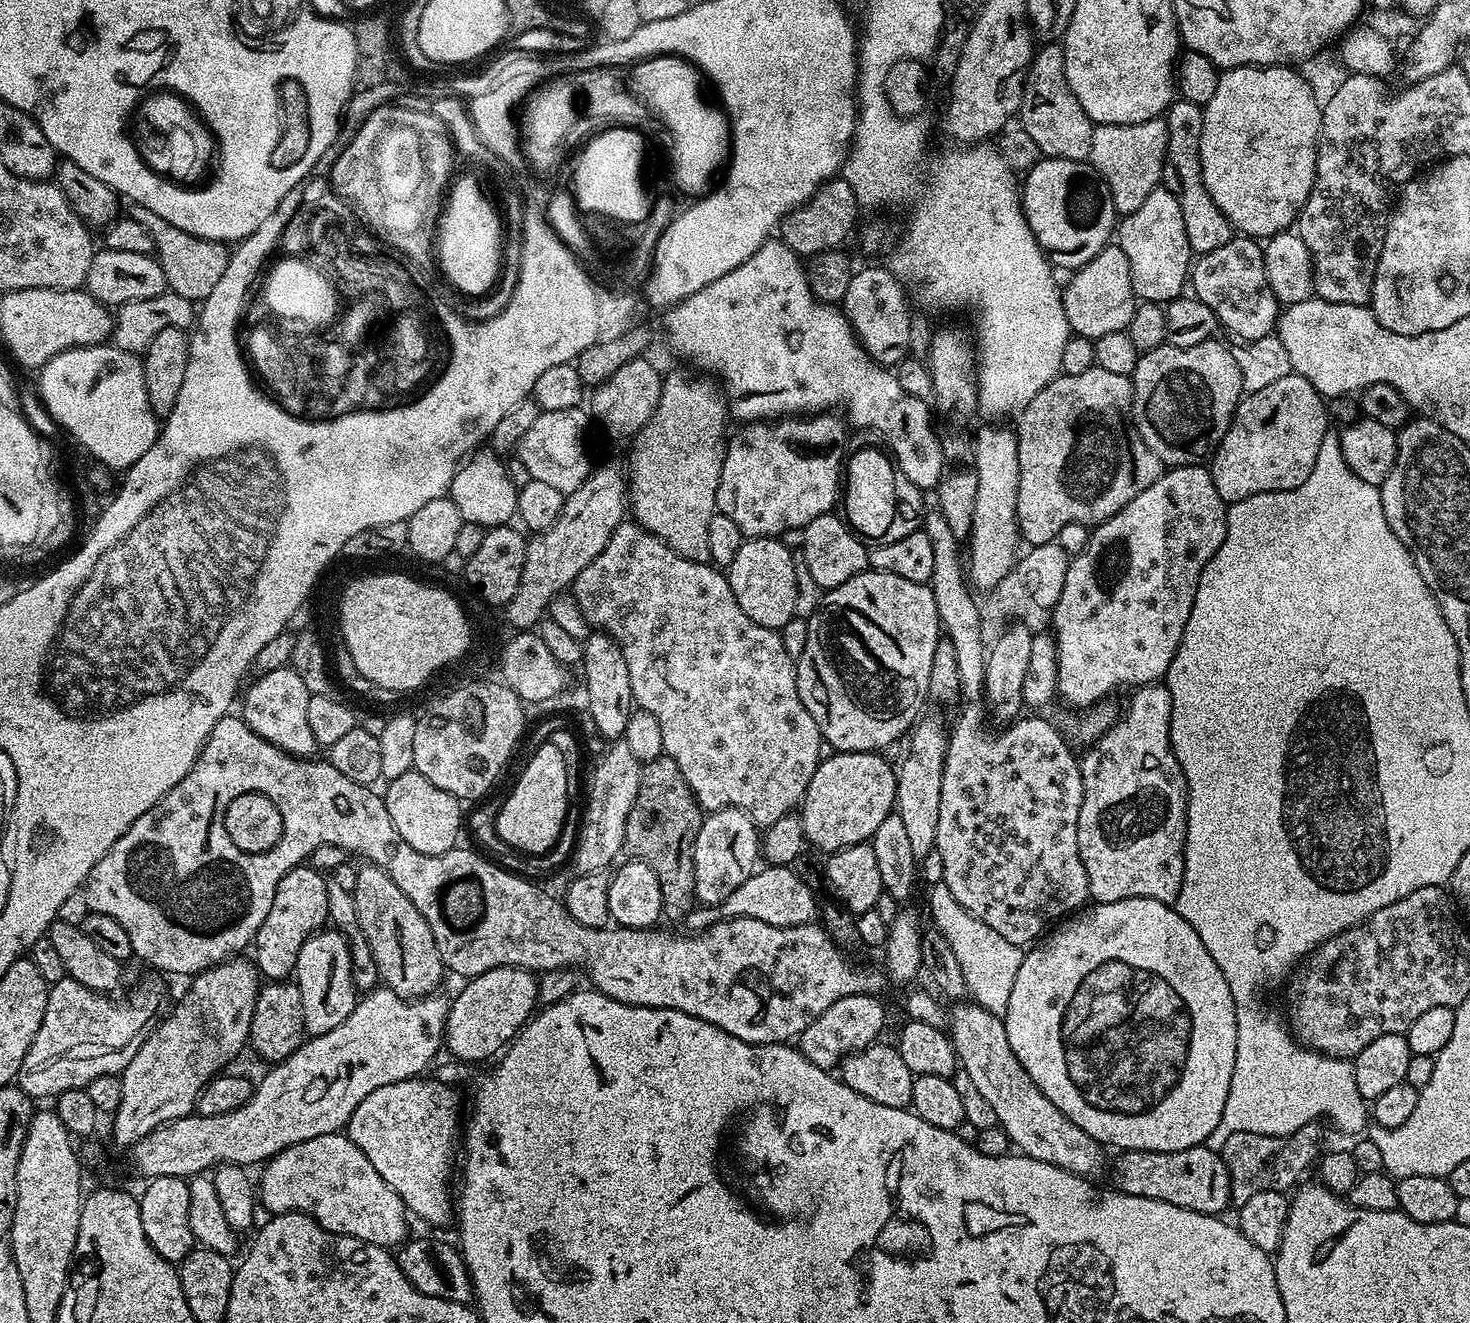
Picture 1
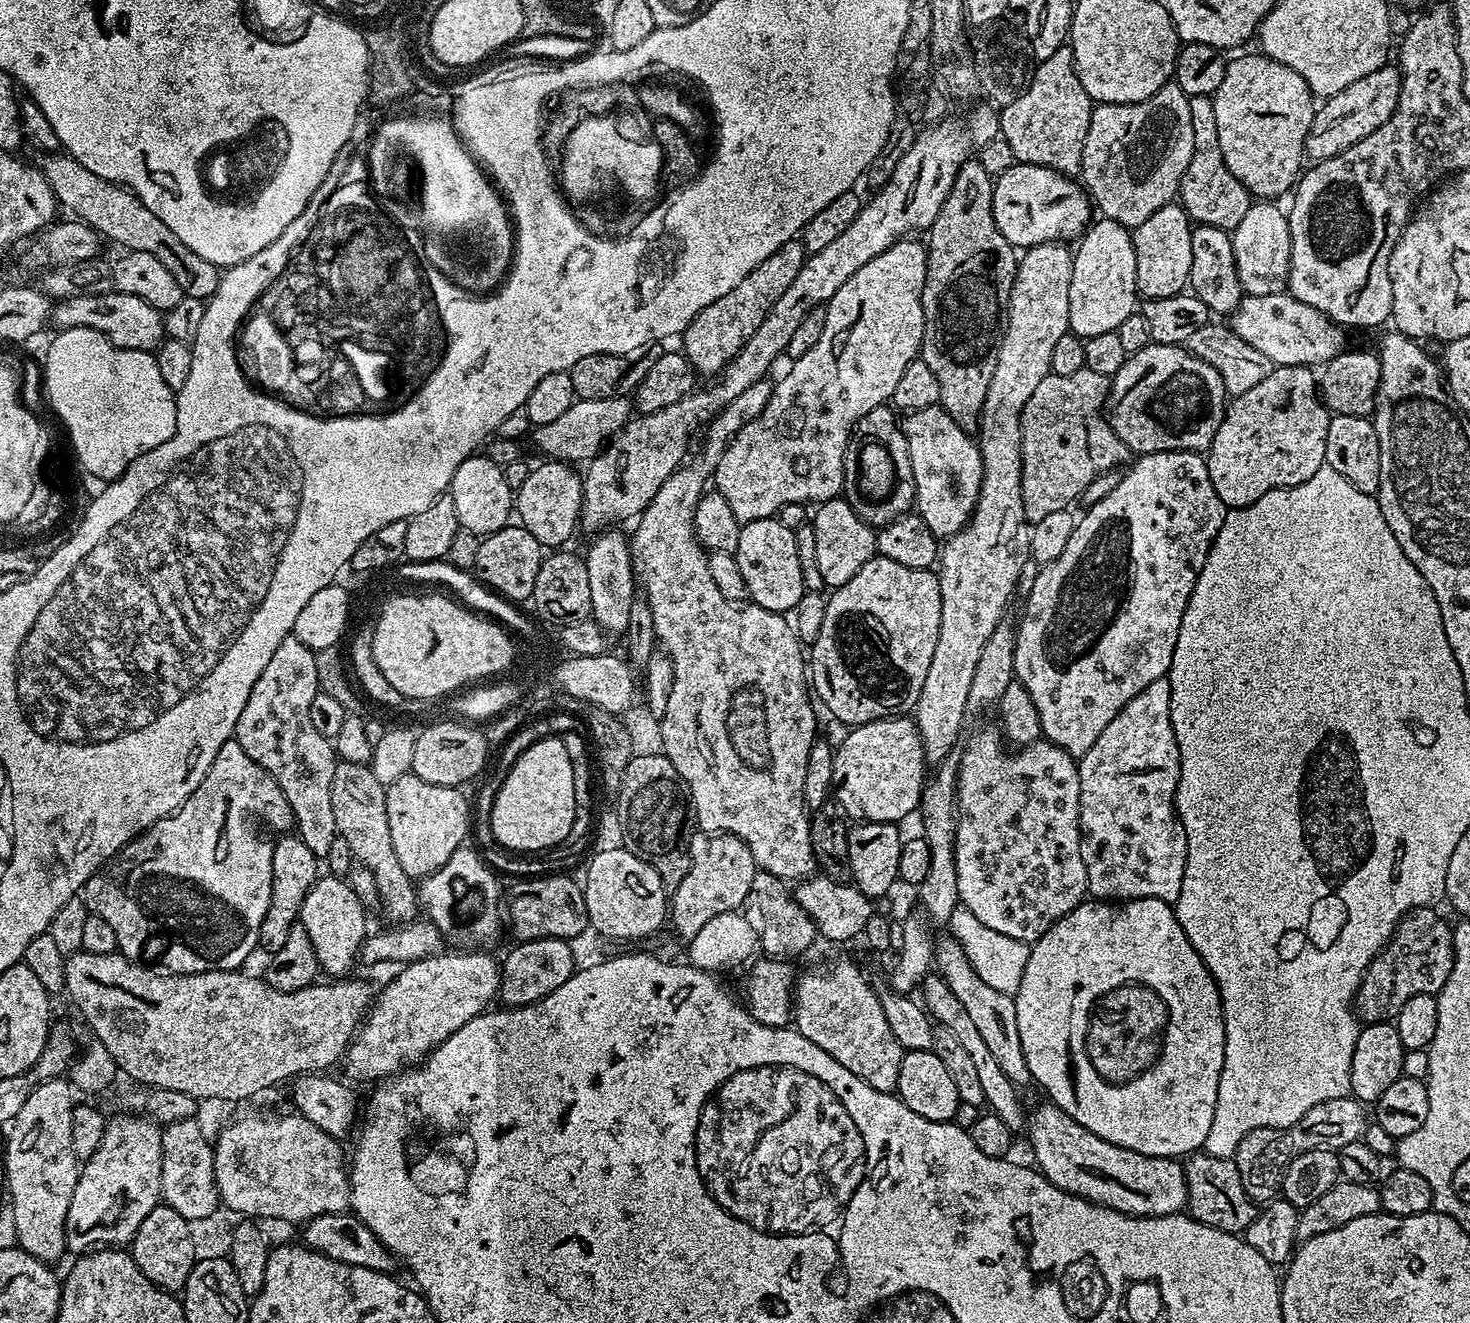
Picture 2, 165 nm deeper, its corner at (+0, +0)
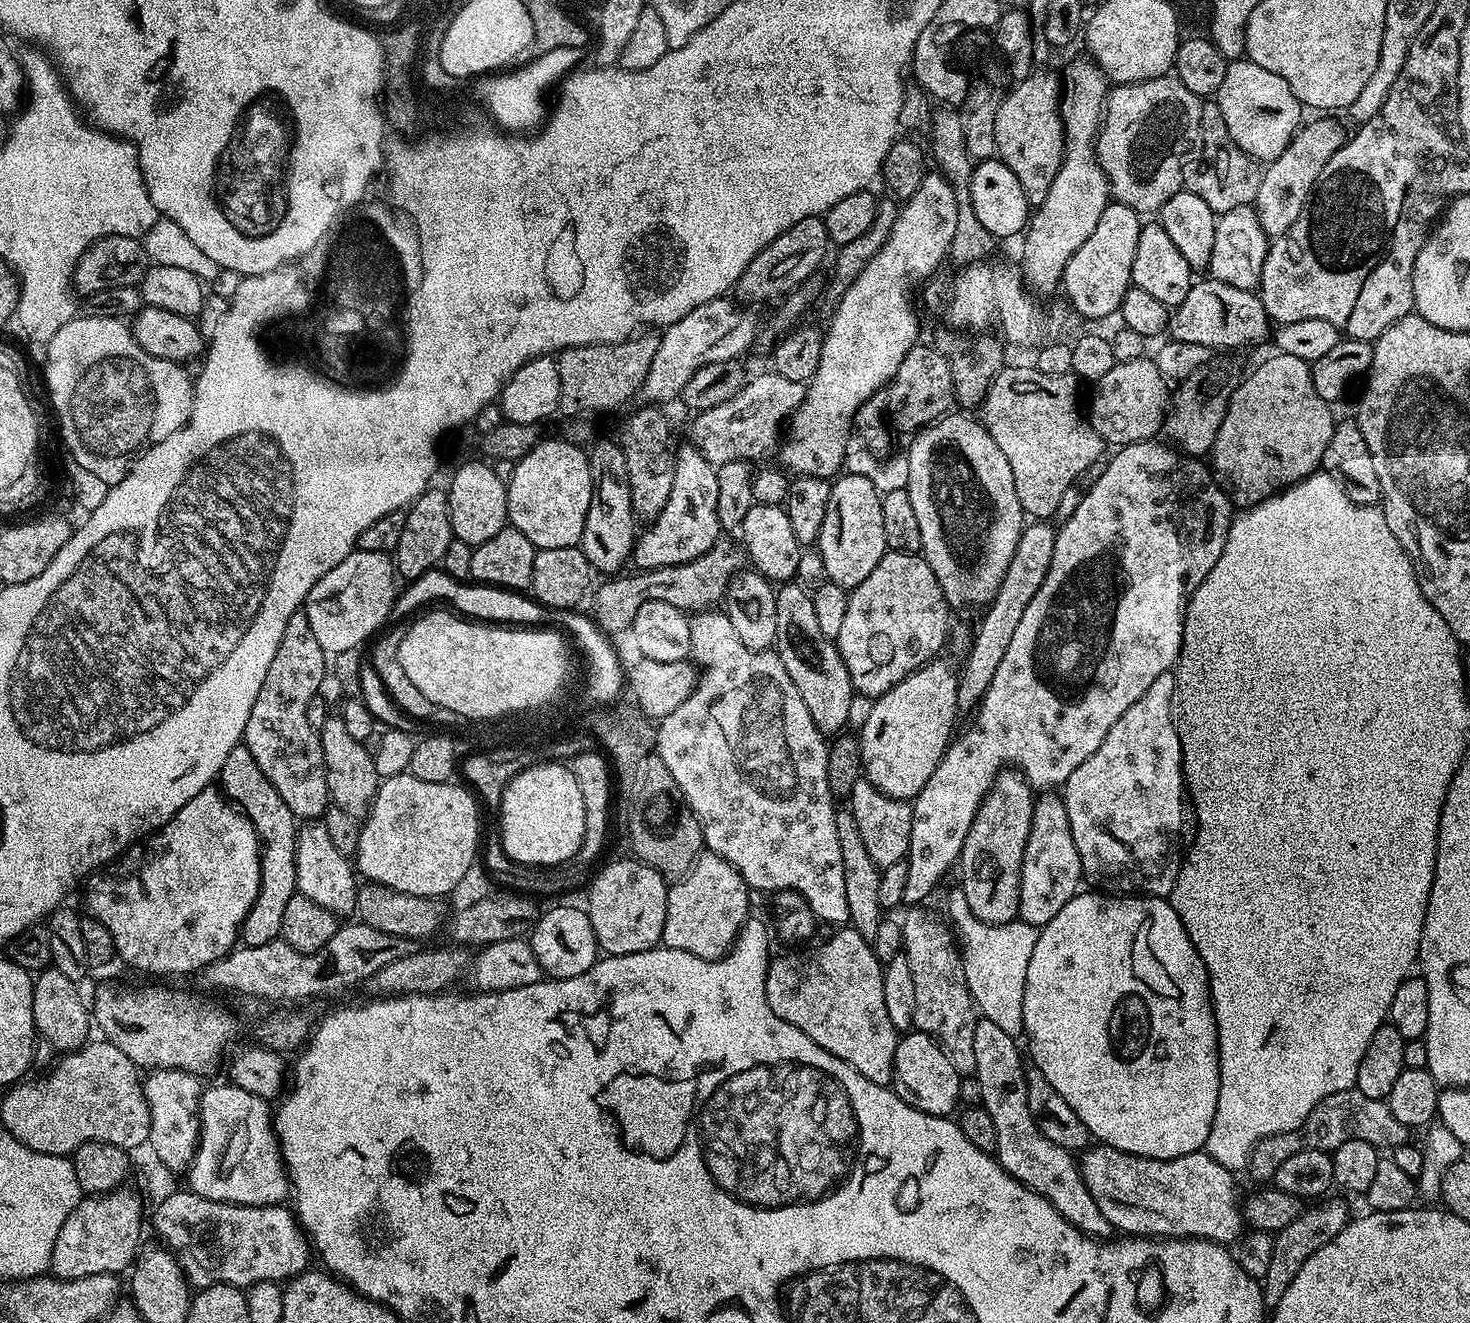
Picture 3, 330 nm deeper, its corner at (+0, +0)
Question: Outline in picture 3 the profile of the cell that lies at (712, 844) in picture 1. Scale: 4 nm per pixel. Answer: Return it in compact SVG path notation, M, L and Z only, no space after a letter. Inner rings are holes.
M705 851L686 875L668 889L666 922L662 926L663 947L686 950L694 958L721 960L736 942L736 935L749 919L748 884L738 870L721 856Z

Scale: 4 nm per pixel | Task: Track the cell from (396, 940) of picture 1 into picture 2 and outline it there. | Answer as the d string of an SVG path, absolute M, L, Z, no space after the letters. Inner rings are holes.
M354 762L337 763L334 770L334 782L330 786L330 803L334 805L334 822L336 831L346 842L352 851L353 860L370 866L374 874L374 882L378 886L380 902L379 911L384 911L387 923L392 926L408 924L418 916L418 888L413 877L402 870L402 862L398 862L398 854L394 854L394 842L390 839L390 818L386 818L386 785L374 778L371 767L367 764L355 764Z

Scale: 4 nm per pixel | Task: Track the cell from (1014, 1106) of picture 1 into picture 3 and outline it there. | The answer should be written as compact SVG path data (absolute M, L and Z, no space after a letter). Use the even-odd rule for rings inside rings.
M1097 1143L1079 1153L1078 1167L1086 1190L1090 1190L1090 1198L1098 1202L1098 1210L1102 1210L1102 1214L1112 1223L1117 1233L1127 1234L1132 1238L1212 1240L1216 1244L1232 1246L1241 1239L1245 1231L1242 1200L1239 1195L1236 1197L1233 1173L1214 1162L1207 1151L1191 1152L1182 1158L1155 1160L1131 1156L1117 1148L1111 1148L1109 1144Z

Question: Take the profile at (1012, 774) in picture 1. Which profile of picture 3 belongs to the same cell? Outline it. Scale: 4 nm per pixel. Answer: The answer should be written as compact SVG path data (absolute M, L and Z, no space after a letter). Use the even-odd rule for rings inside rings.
M1056 794L1039 797L1032 814L1029 838L1022 858L1020 871L1020 915L1027 924L1043 926L1070 902L1082 888L1080 855L1074 846L1074 834L1070 834L1070 818L1066 818L1066 806Z

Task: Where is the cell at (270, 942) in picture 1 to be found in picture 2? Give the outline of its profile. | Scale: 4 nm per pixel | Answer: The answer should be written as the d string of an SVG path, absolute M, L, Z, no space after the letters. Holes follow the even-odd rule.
M284 834L274 843L272 859L272 889L270 890L270 906L266 906L266 918L262 918L259 947L274 950L286 942L287 935L300 919L302 902L306 894L316 885L318 873L322 868L321 861L306 846L303 838L295 834Z

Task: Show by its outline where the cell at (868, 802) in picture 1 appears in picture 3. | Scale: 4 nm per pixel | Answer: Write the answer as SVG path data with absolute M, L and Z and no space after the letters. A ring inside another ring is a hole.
M937 658L914 670L902 682L898 682L890 690L875 697L872 701L870 716L866 724L858 731L861 750L861 766L863 779L870 781L882 794L895 800L911 801L926 786L930 774L942 762L944 752L954 739L952 727L956 724L958 709L956 706L956 685L958 672L944 661Z

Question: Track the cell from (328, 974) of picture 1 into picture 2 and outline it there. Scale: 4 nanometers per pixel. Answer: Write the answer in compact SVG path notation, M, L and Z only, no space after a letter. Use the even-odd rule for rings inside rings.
M321 875L306 894L298 922L306 934L310 934L310 942L314 942L314 954L318 956L320 971L325 977L347 977L351 973L348 971L358 964L360 948L369 931L368 920L364 915L366 909L362 902L358 902L358 894L354 894L347 879L339 876Z

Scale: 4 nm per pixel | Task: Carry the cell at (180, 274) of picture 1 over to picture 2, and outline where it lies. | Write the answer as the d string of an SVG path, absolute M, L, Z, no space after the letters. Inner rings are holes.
M44 154L39 159L38 167L50 182L61 209L69 208L72 211L69 213L75 219L89 224L105 241L113 240L121 244L121 249L154 254L154 258L158 258L158 262L162 262L162 266L174 274L185 296L207 301L216 293L220 285L221 269L214 262L206 262L202 254L194 254L194 250L190 250L190 246L186 246L186 242L182 242L178 234L174 234L170 226L162 222L162 218L146 210L144 203L133 192L129 192L125 185L98 178L98 174L86 170L86 166L67 154Z

